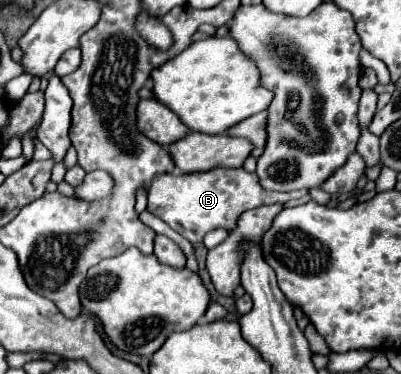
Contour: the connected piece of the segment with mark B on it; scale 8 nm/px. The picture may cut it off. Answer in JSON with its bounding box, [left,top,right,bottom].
[147,169,307,243]

